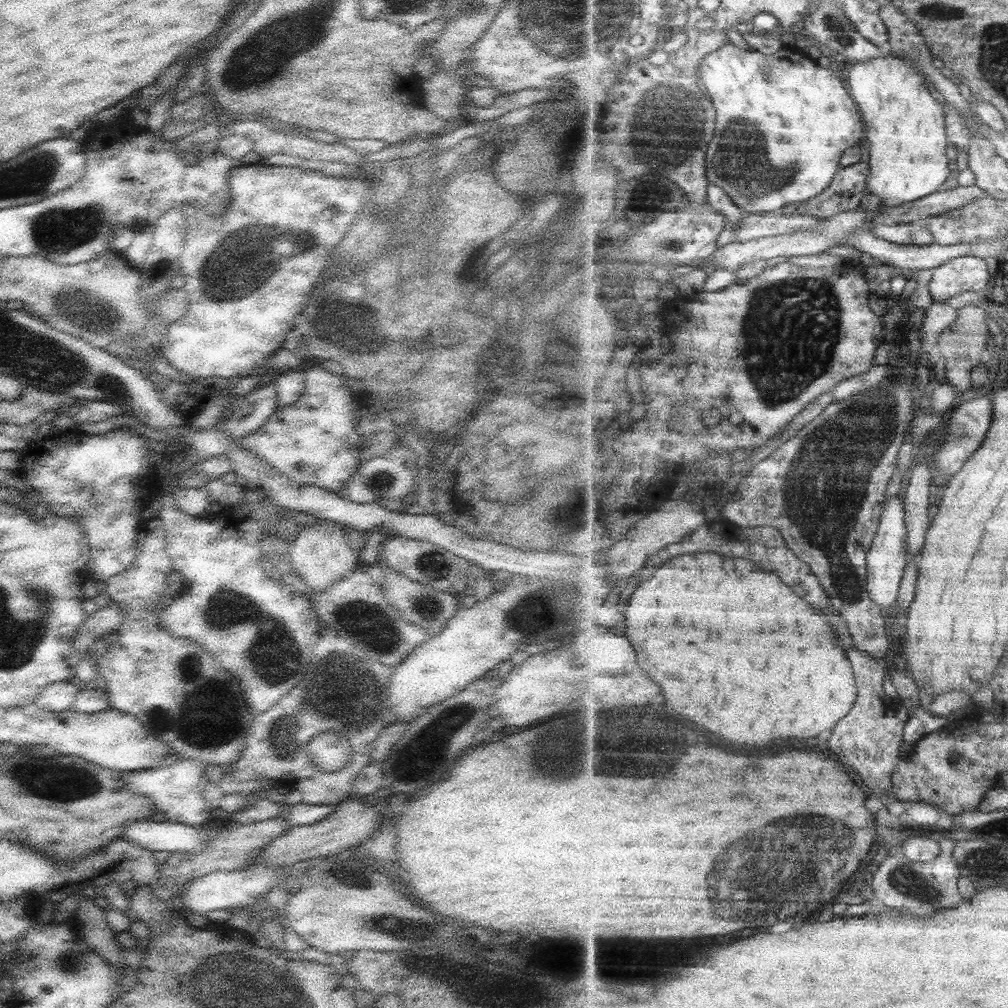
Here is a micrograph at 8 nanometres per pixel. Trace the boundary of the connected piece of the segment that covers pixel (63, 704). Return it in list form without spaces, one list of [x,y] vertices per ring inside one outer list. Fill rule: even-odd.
[[[76,680],[60,681],[48,684],[38,694],[38,707],[52,712],[64,712],[75,706],[75,700],[83,685]]]

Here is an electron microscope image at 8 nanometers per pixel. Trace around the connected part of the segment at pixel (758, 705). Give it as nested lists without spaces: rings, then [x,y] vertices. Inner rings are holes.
[[[718,553],[698,554],[698,556],[676,557],[670,566],[666,564],[660,568],[654,578],[646,580],[638,592],[632,596],[628,606],[628,638],[636,644],[636,650],[640,652],[640,666],[664,688],[664,694],[668,698],[668,704],[676,708],[684,718],[692,720],[694,724],[700,724],[702,730],[708,730],[720,738],[730,740],[736,748],[756,748],[766,750],[768,746],[776,742],[790,742],[790,740],[810,740],[820,736],[826,730],[832,730],[838,722],[846,718],[855,707],[859,699],[859,684],[854,676],[851,656],[844,650],[844,644],[838,636],[838,632],[824,616],[816,612],[804,598],[800,598],[780,576],[762,568],[754,560],[746,558],[726,558]]]

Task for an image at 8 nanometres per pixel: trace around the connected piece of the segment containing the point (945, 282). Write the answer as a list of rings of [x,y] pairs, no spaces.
[[[964,256],[935,270],[931,282],[932,296],[936,303],[956,298],[964,292],[983,295],[995,273],[992,261],[976,256]]]

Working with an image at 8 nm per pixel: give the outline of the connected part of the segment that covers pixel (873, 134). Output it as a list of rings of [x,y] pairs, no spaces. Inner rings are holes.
[[[887,56],[872,61],[857,62],[847,67],[848,82],[852,96],[859,104],[867,124],[867,136],[864,142],[870,151],[870,176],[868,176],[868,191],[886,201],[890,207],[897,207],[942,190],[948,178],[952,176],[952,166],[948,158],[948,121],[947,107],[930,92],[932,82],[917,66],[902,57]]]

